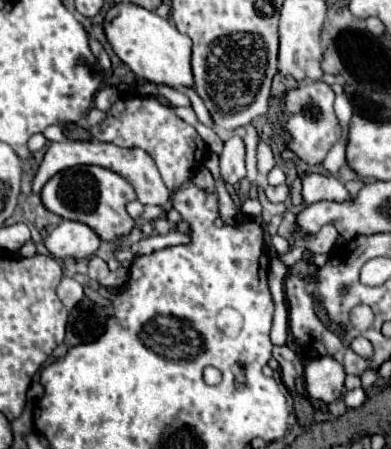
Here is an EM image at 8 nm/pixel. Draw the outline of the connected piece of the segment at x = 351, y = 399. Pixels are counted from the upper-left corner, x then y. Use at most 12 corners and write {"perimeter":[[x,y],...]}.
{"perimeter":[[362,388],[348,390],[344,404],[358,408],[364,404],[366,394]]}

